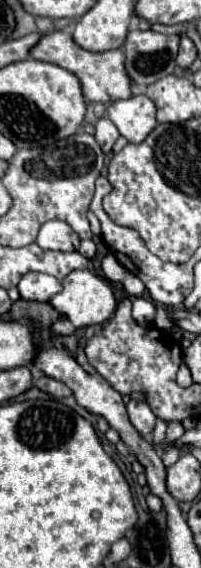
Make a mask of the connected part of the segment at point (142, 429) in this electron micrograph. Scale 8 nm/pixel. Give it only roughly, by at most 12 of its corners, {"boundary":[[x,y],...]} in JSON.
{"boundary":[[128,401],[130,423],[140,435],[150,435],[156,415],[144,401]]}

